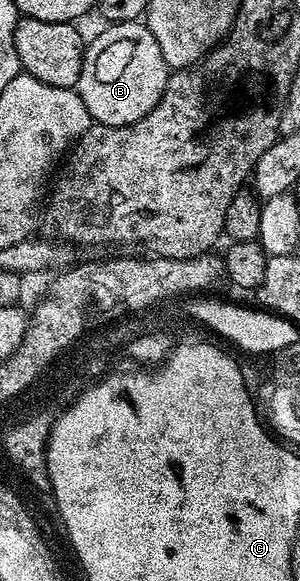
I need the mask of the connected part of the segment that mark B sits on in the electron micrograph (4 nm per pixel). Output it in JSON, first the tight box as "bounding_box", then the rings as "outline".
{"bounding_box":[75,20,171,126],"outline":[[[136,20],[110,23],[85,50],[83,70],[75,91],[87,106],[90,121],[107,126],[127,126],[139,122],[163,98],[171,69],[155,42],[148,24]]]}

